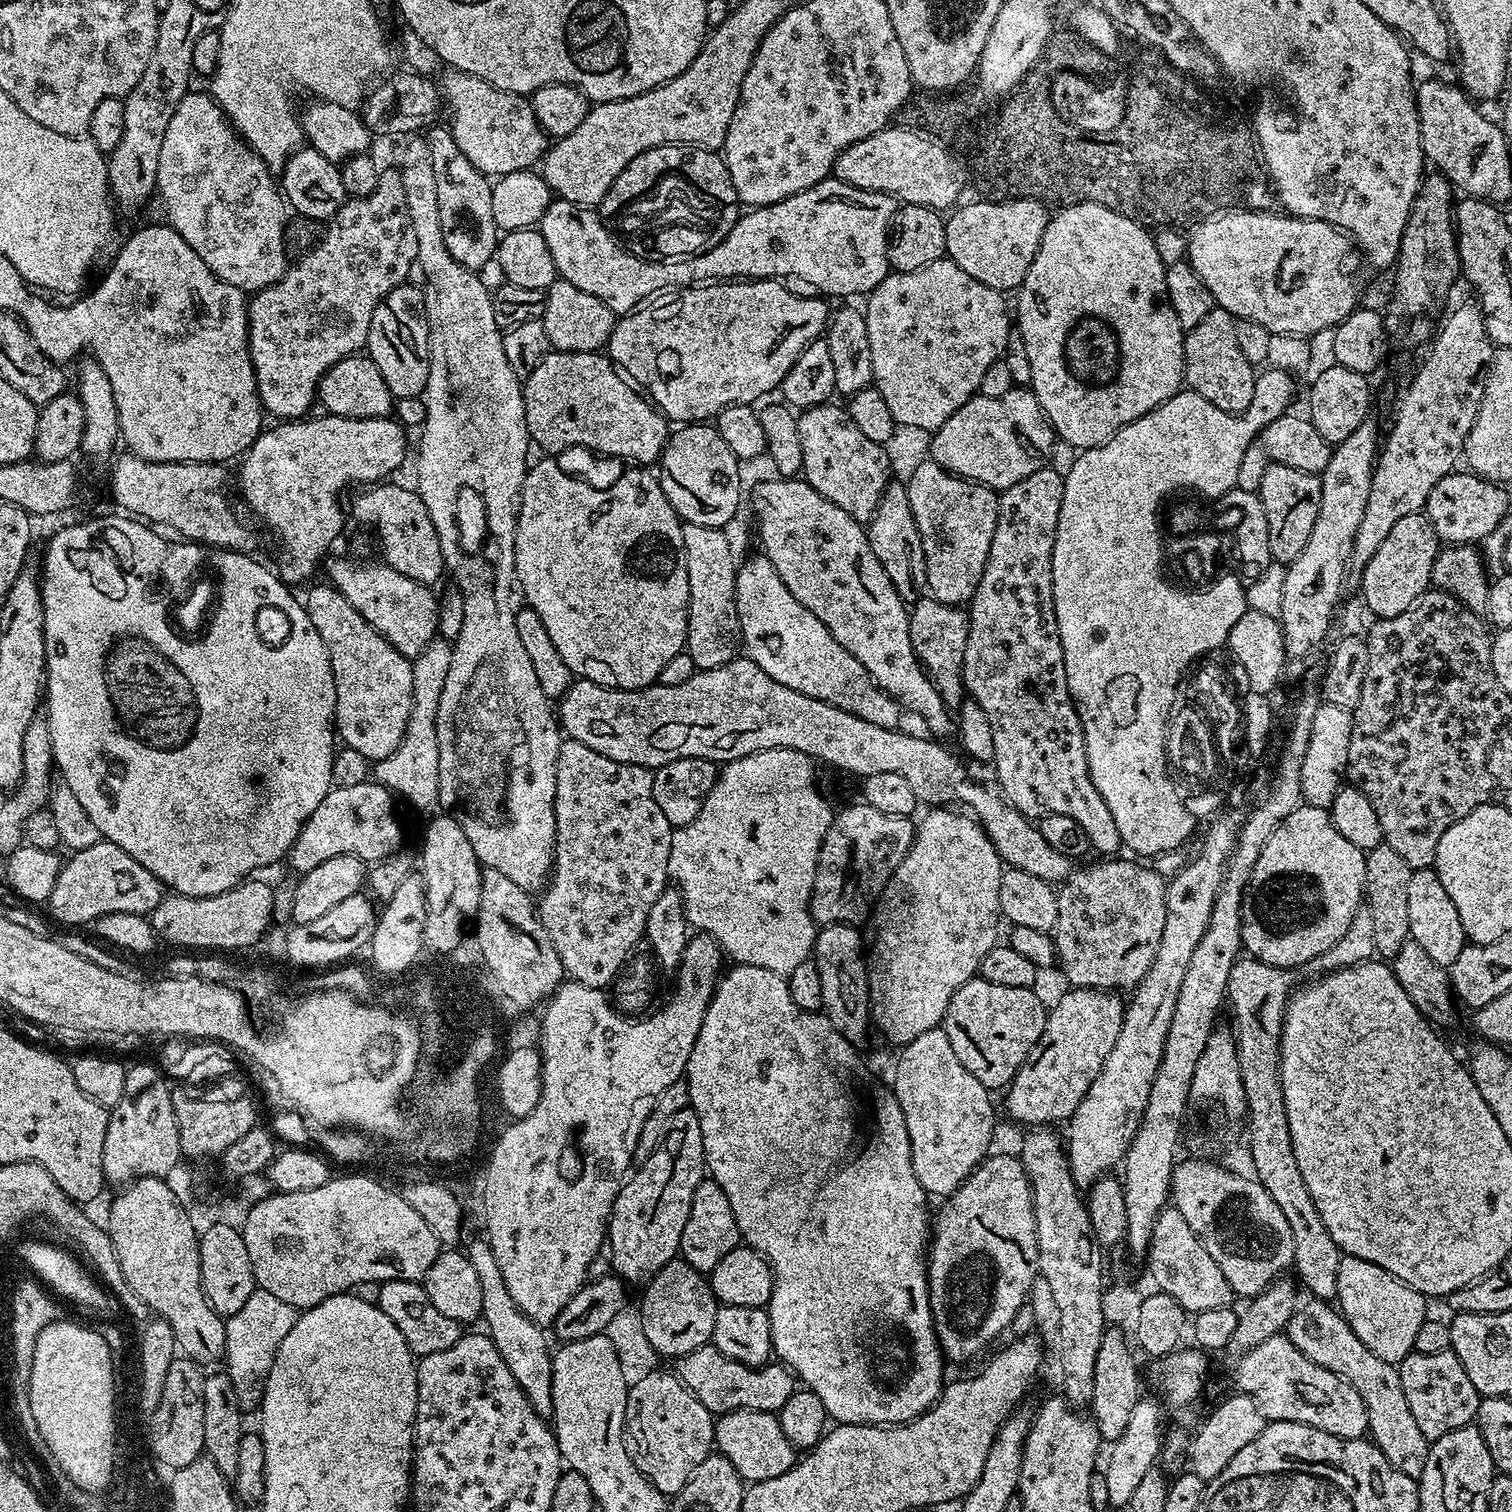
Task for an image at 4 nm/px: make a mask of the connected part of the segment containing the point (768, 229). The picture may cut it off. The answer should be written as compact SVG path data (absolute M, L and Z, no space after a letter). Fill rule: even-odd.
M829 178L802 190L782 202L774 202L765 208L745 211L737 220L734 230L710 250L697 256L677 256L675 258L645 258L628 251L608 230L607 223L591 207L572 204L568 200L553 199L538 223L538 231L546 238L550 254L559 279L594 294L612 312L613 317L631 316L651 296L660 296L671 288L687 290L713 282L732 282L737 278L745 280L766 280L797 276L804 284L809 284L817 293L828 296L860 296L873 292L888 277L888 230L892 227L892 217L896 214L896 197L885 192L862 190L846 182Z

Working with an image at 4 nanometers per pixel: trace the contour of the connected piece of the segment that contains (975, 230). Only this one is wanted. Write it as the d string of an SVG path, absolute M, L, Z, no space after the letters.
M976 198L973 204L963 204L961 203L951 213L952 217L949 215L944 221L947 259L962 266L962 270L966 270L966 274L970 274L970 278L978 278L978 282L990 286L995 292L1003 293L1004 288L1019 289L1021 282L1026 278L1026 270L1030 270L1030 262L1034 262L1034 254L1038 254L1042 234L1048 225L1050 212L1044 209L1047 207L1039 200L1021 199L985 200Z

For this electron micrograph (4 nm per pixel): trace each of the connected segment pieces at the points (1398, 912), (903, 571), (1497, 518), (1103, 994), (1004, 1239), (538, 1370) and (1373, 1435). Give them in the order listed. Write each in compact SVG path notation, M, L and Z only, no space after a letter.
M1386 843L1371 848L1365 855L1364 861L1366 862L1366 878L1364 879L1363 903L1374 918L1376 956L1391 958L1410 938L1408 935L1410 917L1408 917L1406 894L1414 869L1397 852L1390 850L1390 846Z
M889 483L871 520L867 521L866 531L870 550L874 550L874 558L882 562L882 570L890 574L890 582L894 582L894 590L898 590L898 594L905 602L915 602L921 599L926 592L928 571L922 550L922 538L918 534L918 526L910 510L907 487L903 483Z
M1453 470L1438 481L1423 506L1438 538L1448 546L1472 546L1482 542L1510 512L1507 487L1497 484L1495 480L1484 480L1471 470L1460 471Z
M1069 987L1056 1000L1056 1005L1048 1008L1046 1018L1046 1030L1042 1030L1042 1038L1026 1054L1026 1062L1014 1074L1012 1083L1006 1089L1008 1097L1004 1100L1004 1108L1012 1120L1017 1120L1024 1126L1056 1126L1056 1123L1066 1122L1074 1114L1078 1102L1090 1090L1090 1082L1098 1078L1102 1066L1106 1063L1106 1057L1110 1050L1114 1050L1114 1042L1118 1042L1118 1030L1122 1030L1124 1010L1126 1007L1123 999L1119 1000L1117 993L1112 990L1098 988L1074 988Z
M989 1155L943 1201L940 1213L935 1213L934 1227L930 1232L928 1261L928 1293L932 1317L936 1323L936 1336L944 1349L945 1357L968 1360L976 1356L987 1344L1011 1329L1020 1308L1029 1303L1032 1283L1038 1280L1038 1234L1034 1226L1032 1187L1023 1164L1015 1155Z
M480 1238L480 1240L474 1241L469 1248L466 1248L466 1255L468 1261L474 1266L475 1272L478 1273L478 1283L482 1285L482 1320L483 1323L488 1323L487 1335L491 1336L494 1346L498 1346L498 1354L502 1354L502 1362L506 1362L506 1366L510 1366L510 1374L514 1374L514 1382L518 1382L522 1394L526 1394L532 1409L540 1417L551 1417L553 1353L550 1348L548 1352L549 1337L546 1335L545 1329L526 1314L522 1314L522 1310L518 1310L514 1298L510 1298L510 1290L506 1290L506 1282L502 1282L502 1270L498 1270L498 1262L494 1262L494 1254L487 1239Z
M1315 1298L1309 1301L1309 1304L1308 1301L1301 1303L1300 1309L1290 1318L1286 1329L1289 1342L1302 1350L1302 1354L1306 1354L1310 1362L1338 1374L1338 1378L1350 1382L1350 1386L1358 1390L1358 1398L1362 1398L1366 1406L1367 1435L1372 1443L1382 1450L1382 1454L1386 1454L1394 1470L1402 1470L1402 1474L1418 1478L1422 1474L1422 1466L1426 1466L1430 1442L1424 1437L1422 1430L1418 1430L1410 1415L1406 1394L1402 1394L1399 1367L1378 1358L1374 1350L1366 1350L1366 1346L1362 1346L1362 1338L1358 1338L1358 1334L1350 1330L1344 1317L1331 1303Z

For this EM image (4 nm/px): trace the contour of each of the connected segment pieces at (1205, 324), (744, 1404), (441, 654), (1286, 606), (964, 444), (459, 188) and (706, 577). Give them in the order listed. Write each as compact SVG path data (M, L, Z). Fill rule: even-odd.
M1213 306L1210 314L1206 314L1202 322L1198 322L1198 326L1187 329L1184 337L1184 384L1191 391L1202 394L1206 402L1218 406L1218 410L1237 413L1245 412L1250 406L1254 398L1254 386L1258 372L1253 364L1246 362L1246 358L1242 358L1242 350L1238 350L1238 338L1234 334L1235 325L1236 320L1230 313L1222 307Z
M710 1342L698 1346L698 1350L690 1350L690 1354L679 1357L675 1364L676 1375L684 1381L694 1398L698 1398L698 1402L702 1402L702 1406L706 1406L706 1410L713 1414L743 1408L779 1413L786 1398L790 1398L798 1388L795 1375L783 1364L769 1362L761 1368L751 1368L742 1362L734 1362L734 1358L726 1358L726 1354L719 1352Z
M435 638L414 657L414 698L410 718L406 722L406 734L394 754L384 760L377 760L374 764L375 783L390 789L410 807L428 812L427 814L435 813L441 807L438 794L438 702L442 699L446 673L450 671L451 653L452 644L449 641Z
M1372 418L1364 419L1350 438L1333 447L1330 462L1326 462L1324 471L1319 473L1322 506L1314 530L1310 530L1310 542L1306 542L1302 554L1284 569L1282 610L1278 619L1284 630L1284 654L1289 661L1306 659L1323 642L1331 622L1333 625L1342 600L1340 590L1348 572L1354 534L1358 534L1358 525L1362 523L1362 513L1370 498L1372 470L1376 467L1381 440L1382 432L1376 429Z
M1014 386L998 398L971 396L961 408L954 410L954 414L931 433L930 458L966 480L1003 490L1014 486L1014 482L1022 482L1022 478L1030 478L1034 470L1046 467L1057 439L1036 395L1027 387Z
M444 126L436 127L427 129L426 139L430 148L430 158L434 162L434 182L438 186L438 215L442 222L442 242L446 242L446 250L450 250L454 262L473 270L481 270L480 268L486 267L488 263L493 263L498 243L498 229L491 206L492 184L489 177L479 172L470 162L470 158L462 154L462 149L458 147L458 142L454 142L451 131Z
M684 524L682 542L686 550L686 574L688 575L688 642L686 650L694 658L694 666L713 668L737 659L742 652L740 619L736 613L736 570L738 559L732 553L732 544L728 541L727 531L714 526L694 526Z

